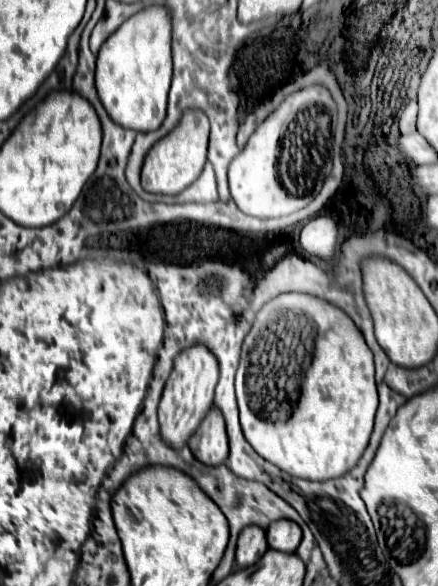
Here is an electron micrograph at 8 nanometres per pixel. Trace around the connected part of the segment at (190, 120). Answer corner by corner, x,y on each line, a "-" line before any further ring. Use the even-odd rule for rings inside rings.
189,109
183,113
177,127
173,127
151,151
145,155
143,169
141,169
141,185
149,193
163,193
163,195
177,195
185,187
189,187
203,171
207,161
207,141
209,141
209,119
199,109

